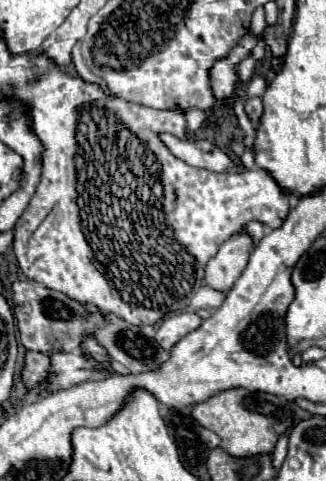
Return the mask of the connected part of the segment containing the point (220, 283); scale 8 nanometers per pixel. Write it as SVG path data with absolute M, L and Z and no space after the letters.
M246 231L232 235L208 261L204 277L206 283L212 289L228 291L248 265L250 251L252 251L252 237Z

